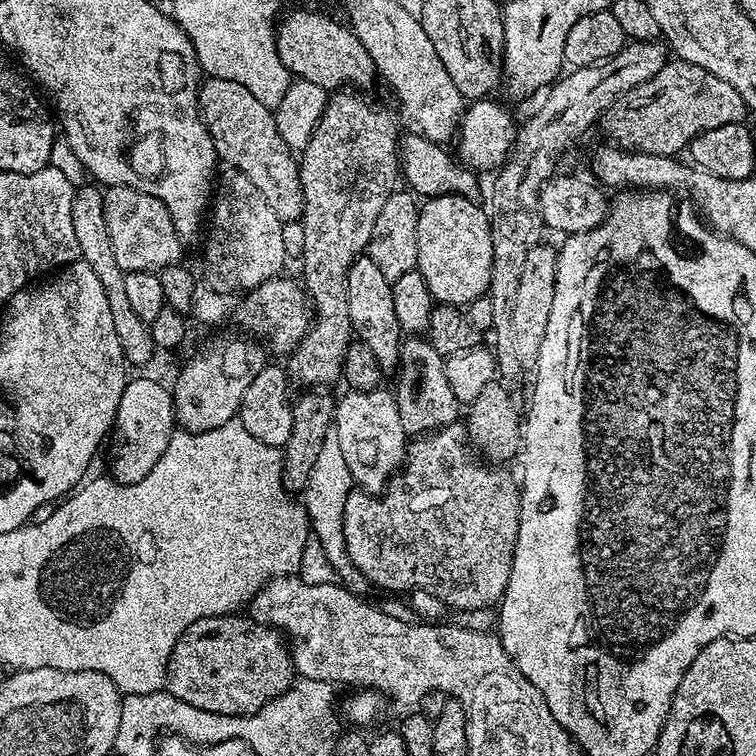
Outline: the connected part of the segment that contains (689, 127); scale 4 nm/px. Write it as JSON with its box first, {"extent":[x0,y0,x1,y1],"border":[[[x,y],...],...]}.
{"extent":[602,58,750,157],"border":[[[679,58],[669,59],[666,66],[662,66],[662,70],[658,70],[658,74],[654,74],[654,78],[650,78],[646,82],[642,82],[642,86],[634,86],[634,90],[630,90],[626,94],[622,94],[618,98],[618,102],[614,102],[606,111],[604,111],[602,117],[602,125],[604,124],[604,132],[609,136],[609,141],[615,142],[619,147],[625,150],[631,150],[634,152],[645,152],[646,154],[658,154],[659,156],[671,156],[675,157],[676,152],[680,152],[691,145],[692,139],[696,136],[702,135],[706,130],[714,130],[714,126],[730,126],[731,124],[745,123],[749,118],[748,108],[750,108],[749,101],[744,99],[742,93],[730,86],[730,82],[722,82],[722,78],[718,78],[718,74],[710,74],[710,70],[702,70],[702,66],[694,66],[694,62],[686,62]]]}

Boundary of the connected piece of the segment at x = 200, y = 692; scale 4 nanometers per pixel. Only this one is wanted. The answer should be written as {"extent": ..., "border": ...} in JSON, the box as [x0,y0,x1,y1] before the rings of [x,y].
{"extent":[164,615,292,716],"border":[[[240,615],[207,616],[186,626],[168,659],[164,682],[171,696],[219,716],[253,716],[292,687],[292,654],[285,637]]]}

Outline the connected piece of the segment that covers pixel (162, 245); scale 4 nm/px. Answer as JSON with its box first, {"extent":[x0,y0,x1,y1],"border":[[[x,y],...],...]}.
{"extent":[104,184,185,274],"border":[[[113,184],[104,192],[104,209],[110,242],[114,245],[114,259],[122,271],[159,274],[164,268],[181,263],[180,255],[185,245],[178,230],[174,230],[170,210],[156,196],[130,186]]]}

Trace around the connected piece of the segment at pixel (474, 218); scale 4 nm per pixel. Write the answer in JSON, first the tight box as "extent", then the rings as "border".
{"extent":[416,196,492,306],"border":[[[436,196],[420,204],[416,266],[436,304],[467,306],[488,291],[492,261],[489,213],[479,206],[462,196]]]}

